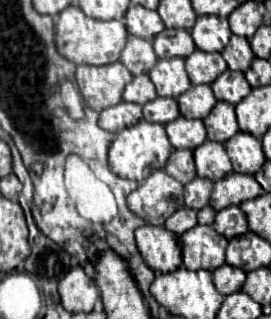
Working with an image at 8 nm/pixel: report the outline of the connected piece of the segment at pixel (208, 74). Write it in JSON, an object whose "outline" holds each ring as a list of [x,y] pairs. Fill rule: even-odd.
{"outline":[[[195,49],[195,53],[191,53],[191,57],[185,59],[185,69],[193,85],[209,85],[227,69],[227,63],[223,61],[221,53],[207,53]]]}

